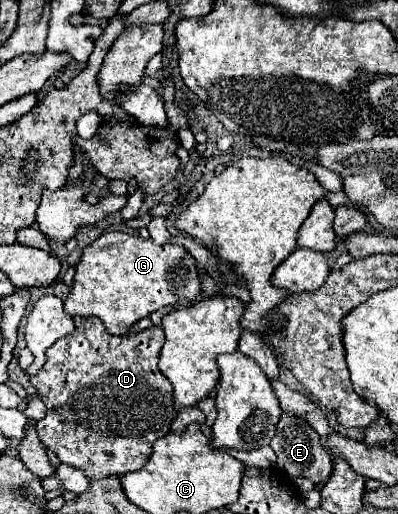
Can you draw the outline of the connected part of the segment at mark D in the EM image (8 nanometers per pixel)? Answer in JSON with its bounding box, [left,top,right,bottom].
[29,316,177,480]

